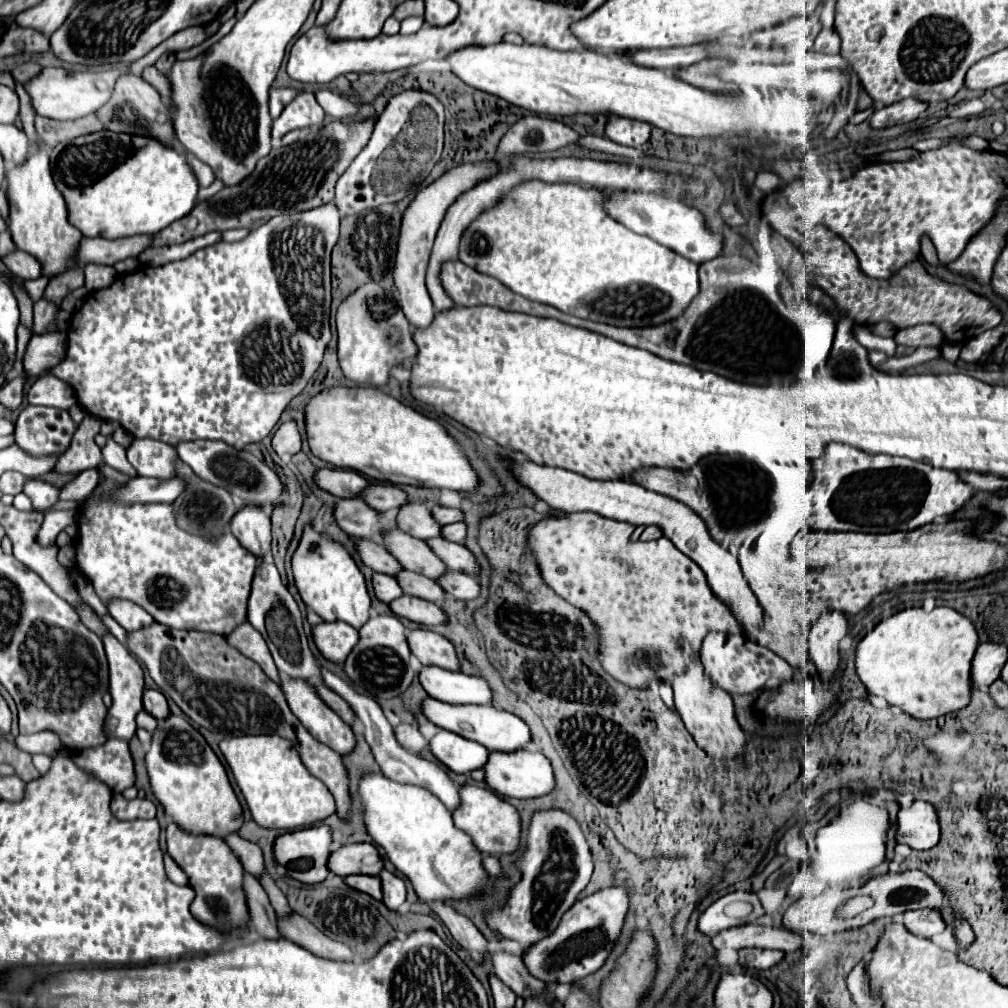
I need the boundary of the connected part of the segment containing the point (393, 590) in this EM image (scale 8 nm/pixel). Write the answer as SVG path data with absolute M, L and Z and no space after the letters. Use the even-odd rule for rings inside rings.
M373 574L373 592L381 602L391 602L403 594L397 580L387 574Z

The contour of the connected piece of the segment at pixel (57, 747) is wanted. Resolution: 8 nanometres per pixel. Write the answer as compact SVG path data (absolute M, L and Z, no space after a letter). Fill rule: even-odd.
M39 732L39 734L29 734L29 736L19 734L15 738L15 744L29 754L55 756L55 754L63 752L63 746L61 746L57 734L53 734L53 732Z

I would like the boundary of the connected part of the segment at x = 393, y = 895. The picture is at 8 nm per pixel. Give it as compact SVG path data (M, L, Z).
M381 872L379 878L381 878L381 884L383 884L385 906L389 910L399 910L405 902L405 882L391 872Z

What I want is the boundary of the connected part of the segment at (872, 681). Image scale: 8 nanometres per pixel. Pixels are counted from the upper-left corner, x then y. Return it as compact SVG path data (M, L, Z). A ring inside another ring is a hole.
M909 608L877 624L873 632L859 642L857 674L871 694L885 698L887 704L901 708L909 716L919 720L939 718L949 712L959 712L971 702L971 660L975 656L977 642L977 630L967 616L951 608L935 608L929 614L921 608Z

